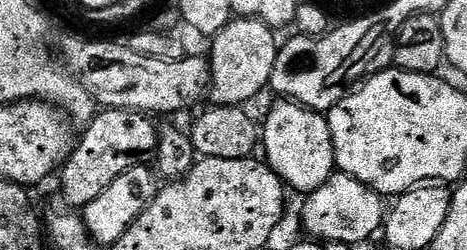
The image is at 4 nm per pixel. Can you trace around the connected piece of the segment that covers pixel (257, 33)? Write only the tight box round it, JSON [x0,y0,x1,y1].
[210,17,278,106]

